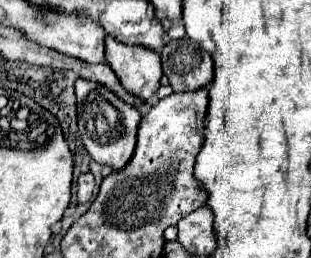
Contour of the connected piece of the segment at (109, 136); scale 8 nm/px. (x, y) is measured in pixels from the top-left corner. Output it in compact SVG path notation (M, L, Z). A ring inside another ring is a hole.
M77 78L75 82L75 94L77 94L77 118L79 118L79 134L81 140L91 154L91 158L99 164L109 164L113 170L121 170L127 160L133 156L135 142L137 142L137 126L141 120L141 114L131 104L125 104L117 98L107 86Z

